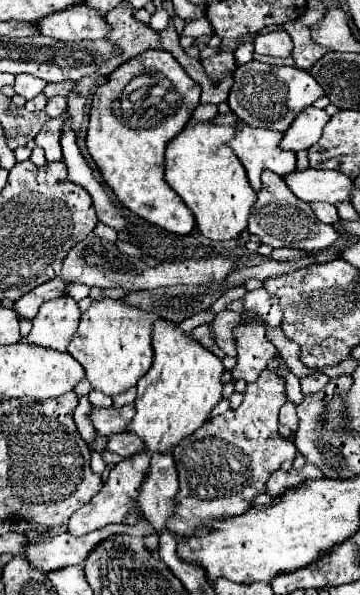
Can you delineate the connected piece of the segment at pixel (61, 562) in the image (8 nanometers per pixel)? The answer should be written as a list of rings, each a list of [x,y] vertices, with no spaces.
[[[140,520],[136,526],[128,524],[110,524],[106,528],[94,530],[86,536],[70,536],[70,534],[60,534],[54,538],[46,538],[40,542],[30,540],[28,548],[24,552],[24,558],[30,560],[32,566],[36,566],[42,572],[50,572],[56,568],[72,566],[72,564],[84,564],[88,552],[100,544],[106,538],[112,538],[116,534],[130,534],[130,536],[148,536],[154,534],[154,528],[146,522]]]

